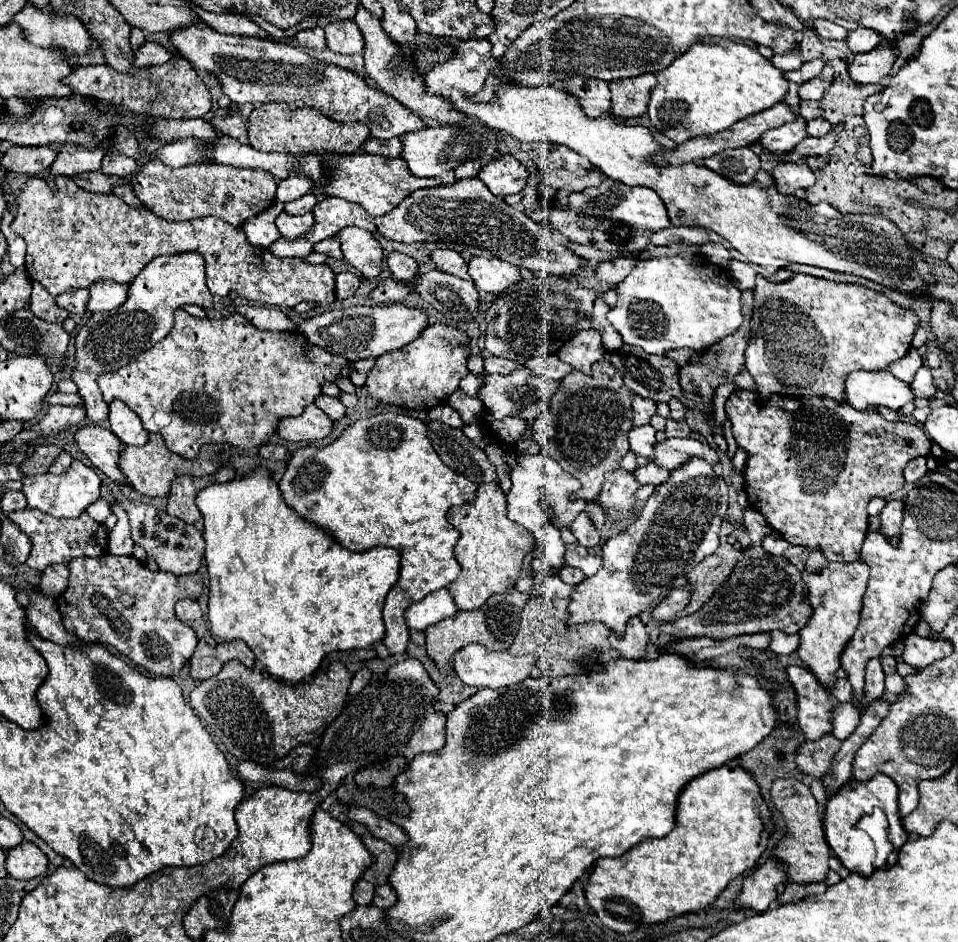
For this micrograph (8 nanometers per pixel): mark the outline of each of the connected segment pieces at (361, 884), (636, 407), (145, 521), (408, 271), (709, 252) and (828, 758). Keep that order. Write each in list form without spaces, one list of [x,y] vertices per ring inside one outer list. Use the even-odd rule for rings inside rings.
[[[365,879],[357,881],[357,885],[355,885],[355,893],[353,893],[355,903],[357,903],[357,905],[371,905],[371,901],[373,901],[373,893],[375,893],[375,887],[373,887],[371,883],[367,883]]]
[[[633,397],[633,425],[647,425],[655,415],[657,405],[643,397]]]
[[[121,501],[121,505],[131,519],[133,541],[139,543],[147,551],[147,555],[157,561],[161,571],[169,571],[175,575],[187,575],[199,569],[201,557],[205,553],[205,539],[195,525],[185,525],[183,521],[177,521],[175,517],[161,513],[151,505],[133,505],[129,501]]]
[[[391,253],[387,257],[387,265],[393,273],[395,279],[399,281],[409,281],[417,275],[417,261],[409,255],[403,255],[403,253]]]
[[[705,243],[703,247],[701,247],[701,253],[709,259],[709,261],[713,261],[715,265],[721,265],[723,269],[731,263],[731,253],[729,253],[729,249],[727,247],[723,247],[723,245],[719,245],[719,243]]]
[[[833,735],[821,737],[819,741],[805,741],[801,751],[797,753],[797,765],[807,777],[823,777],[839,749],[841,741]]]

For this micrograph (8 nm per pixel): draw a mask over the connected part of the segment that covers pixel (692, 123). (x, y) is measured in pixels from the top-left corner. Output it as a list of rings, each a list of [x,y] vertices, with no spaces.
[[[727,39],[689,47],[655,77],[657,85],[651,91],[647,115],[651,125],[675,143],[729,129],[737,121],[783,101],[789,89],[783,73],[759,51]]]

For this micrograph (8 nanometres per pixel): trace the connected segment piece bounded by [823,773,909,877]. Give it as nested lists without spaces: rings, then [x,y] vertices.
[[[877,773],[873,779],[869,781],[849,781],[847,785],[841,787],[841,791],[833,797],[829,797],[827,807],[825,807],[825,837],[829,847],[833,849],[835,857],[851,871],[851,873],[859,873],[863,877],[871,875],[875,871],[873,867],[873,855],[875,855],[875,847],[873,841],[867,833],[861,833],[855,825],[863,815],[869,815],[873,811],[873,807],[883,809],[883,813],[887,815],[889,821],[889,837],[891,843],[895,845],[895,849],[899,849],[903,843],[907,843],[909,833],[905,831],[905,827],[901,825],[901,815],[899,815],[899,805],[897,805],[897,785],[893,783],[891,777]]]

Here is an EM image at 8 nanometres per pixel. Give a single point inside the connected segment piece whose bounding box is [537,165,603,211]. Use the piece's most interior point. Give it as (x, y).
(553, 191)

